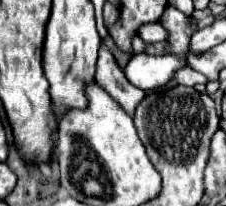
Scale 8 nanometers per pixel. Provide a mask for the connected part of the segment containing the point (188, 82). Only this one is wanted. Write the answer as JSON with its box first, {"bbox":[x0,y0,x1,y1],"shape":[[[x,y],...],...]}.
{"bbox":[173,66,208,87],"shape":[[[185,66],[175,72],[173,79],[180,85],[194,87],[196,84],[207,84],[208,80],[201,73]]]}

